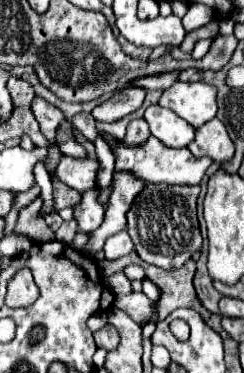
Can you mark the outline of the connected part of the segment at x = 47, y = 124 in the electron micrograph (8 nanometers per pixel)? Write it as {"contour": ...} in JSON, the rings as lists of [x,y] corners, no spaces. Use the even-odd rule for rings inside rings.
{"contour":[[[35,96],[31,108],[35,108],[35,110],[31,110],[31,112],[33,112],[33,116],[37,118],[37,122],[39,122],[41,132],[45,134],[45,138],[47,138],[47,140],[53,140],[55,134],[57,134],[57,126],[65,120],[63,110],[59,110],[57,106],[49,104],[47,100],[43,100],[43,98],[39,98],[39,96]]]}

